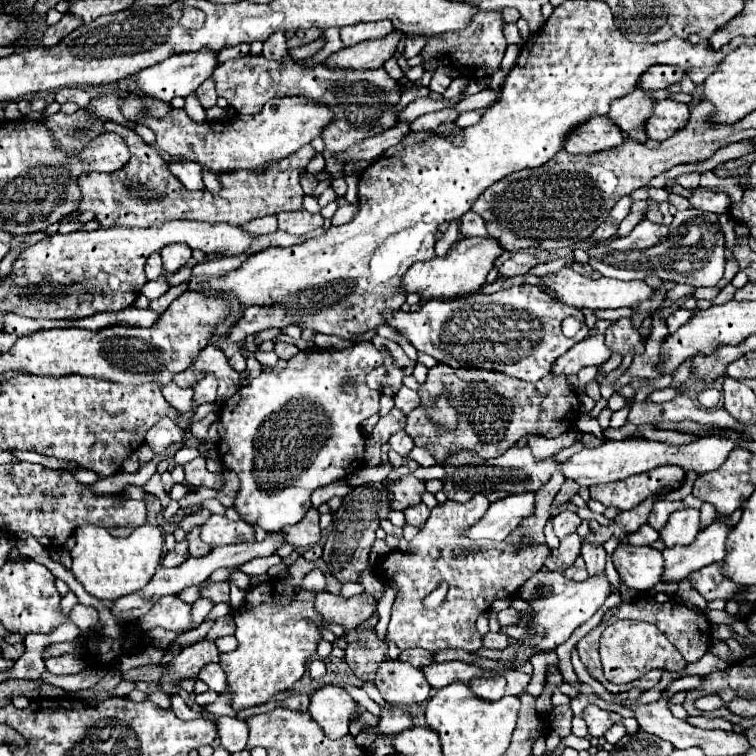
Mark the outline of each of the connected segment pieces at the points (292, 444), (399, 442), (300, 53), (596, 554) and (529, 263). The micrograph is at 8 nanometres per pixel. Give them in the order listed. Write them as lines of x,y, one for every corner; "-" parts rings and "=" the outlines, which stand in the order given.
358,342
354,344
354,348
344,348
344,350
304,350
300,354
296,354
294,358
288,360
288,366
280,372
280,374
274,374
274,372
262,372
258,378
250,380
246,386
240,386
238,392
226,400
226,404
222,406
222,414
220,414
220,422
224,424
226,428
226,434
224,438
220,440
218,444
218,452
222,456
222,464
226,468
230,468
232,472
236,472
240,476
240,482
242,482
242,488
236,496
236,510
242,508
242,506
256,506
256,510
250,510
252,512
252,520
256,520
258,526
262,526
266,532
278,532
280,528
284,526
292,526
292,524
298,524
302,520
302,516
310,510
310,494
320,488
320,486
326,486
326,484
332,484
336,480
342,480
346,476
350,476
352,472
356,472
358,468
362,468
364,464
364,436
360,432
360,424
378,414
380,410
380,394
376,390
370,390
366,386
366,374
372,372
376,366
382,366
382,354
374,348
372,342
=
400,430
400,432
396,432
396,434
392,434
390,436
390,448
394,450
394,452
398,452
400,456
406,456
406,452
410,452
412,448
414,448
414,444
412,444
412,438
404,432
404,430
=
314,40
314,42
310,42
310,44
294,46
294,48
290,48
290,58
292,58
292,60
306,60
306,58
314,56
322,46
324,46
324,40
=
582,544
582,558
586,562
586,570
590,576
598,574
598,572
604,572
604,566
606,566
606,552
604,548
596,548
592,544
=
516,252
500,266
500,276
522,276
522,274
528,274
530,268
538,264
540,260
536,256
526,254
526,252

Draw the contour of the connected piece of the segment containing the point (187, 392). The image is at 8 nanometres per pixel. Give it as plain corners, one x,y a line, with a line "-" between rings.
174,382
162,386
162,396
178,412
192,412
192,388
178,388

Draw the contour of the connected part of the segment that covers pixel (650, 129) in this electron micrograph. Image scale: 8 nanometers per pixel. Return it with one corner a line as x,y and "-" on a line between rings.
660,100
654,106
654,116
646,122
646,134
648,138
662,142
678,132
678,128
684,128
688,118
690,110
686,104
674,100

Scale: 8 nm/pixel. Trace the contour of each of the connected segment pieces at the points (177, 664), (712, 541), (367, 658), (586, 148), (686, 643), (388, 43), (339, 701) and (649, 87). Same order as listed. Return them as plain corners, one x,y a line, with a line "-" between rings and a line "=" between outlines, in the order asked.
200,640
188,648
184,648
166,668
162,680
158,682
158,690
168,694
168,696
174,696
180,692
180,682
182,680
190,680
190,678
196,678
200,668
204,664
210,664
210,662
218,662
218,650
214,646
214,642
208,642
208,640
=
712,522
706,530
702,530
694,544
688,546
672,546
664,548
664,574
662,582
680,582
690,572
700,570
702,566
722,562
726,556
726,536
730,526
722,522
=
354,628
348,634
348,646
346,646
344,660
354,670
354,674
362,680
370,680
370,674
374,674
380,666
380,662
388,654
386,640
380,640
374,628
=
590,116
578,132
570,132
570,140
566,140
566,152
570,154
592,154
608,148
618,148
622,144
620,128
614,128
606,116
=
640,598
640,600
632,600
632,602
620,602
616,614
612,618
608,618
608,622
602,620
596,630
604,628
604,624
610,624
610,620
616,620
616,618
632,618
632,620
644,620
644,622
654,624
676,646
676,650
684,656
686,662
696,662
708,652
710,622
706,620
706,616
702,612
686,608
684,604
676,604
674,600
664,602
664,604
656,602
654,598
=
394,30
390,36
378,40
364,40
350,48
342,48
340,52
332,54
326,64
334,68
354,68
354,70
374,70
382,68
382,64
396,54
398,42
402,32
=
320,686
310,696
308,712
326,736
338,740
348,734
350,716
354,712
362,712
362,708
342,688
=
654,66
654,68
648,68
642,74
642,80
638,82
638,88
646,90
646,92
662,90
662,88
668,88
670,84
674,84
676,80
682,80
682,76
684,76
684,70
680,70
680,68

